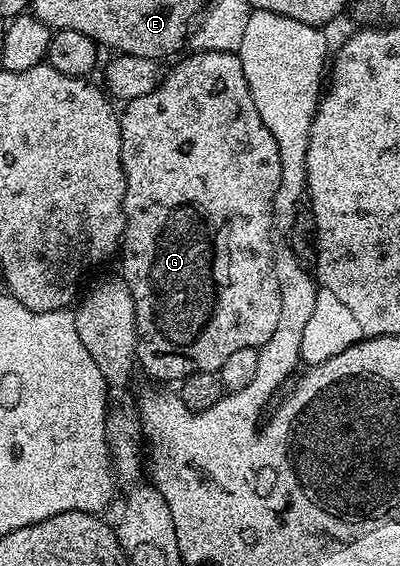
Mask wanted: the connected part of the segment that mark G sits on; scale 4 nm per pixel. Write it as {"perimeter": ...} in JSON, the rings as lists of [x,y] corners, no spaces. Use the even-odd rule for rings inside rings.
{"perimeter":[[[191,51],[191,56],[183,55],[177,61],[178,65],[170,73],[163,75],[159,79],[158,85],[152,90],[152,94],[144,94],[135,100],[125,101],[124,107],[120,112],[120,134],[122,135],[122,165],[126,175],[126,197],[124,198],[124,210],[126,211],[126,229],[122,232],[120,241],[120,257],[122,256],[121,279],[125,280],[128,290],[134,299],[136,306],[136,330],[138,331],[138,354],[136,357],[140,368],[143,368],[148,375],[154,380],[175,380],[181,382],[187,376],[197,372],[218,372],[224,366],[226,359],[230,357],[235,350],[244,350],[245,348],[262,347],[268,338],[272,338],[273,332],[276,331],[276,322],[280,322],[280,290],[276,282],[274,273],[274,247],[270,232],[274,228],[274,199],[276,190],[280,190],[280,150],[276,150],[276,138],[272,138],[272,133],[268,131],[268,126],[260,118],[260,110],[256,110],[256,102],[252,102],[252,90],[248,90],[248,78],[244,78],[244,66],[240,62],[237,52],[203,52]]]}

